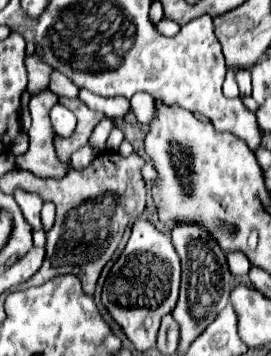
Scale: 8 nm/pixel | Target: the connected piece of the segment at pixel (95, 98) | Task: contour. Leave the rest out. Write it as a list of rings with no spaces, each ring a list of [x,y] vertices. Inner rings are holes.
[[[80,89],[78,93],[78,99],[82,103],[86,103],[88,107],[92,107],[92,111],[100,111],[104,113],[108,119],[118,119],[118,117],[124,117],[128,111],[130,111],[130,103],[128,99],[124,97],[100,97],[100,95],[94,95],[86,89]]]

